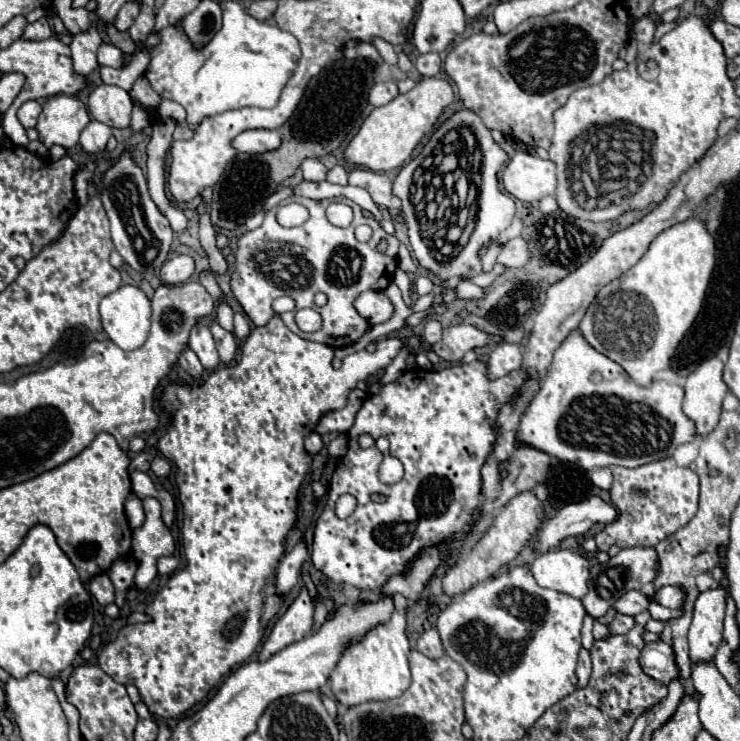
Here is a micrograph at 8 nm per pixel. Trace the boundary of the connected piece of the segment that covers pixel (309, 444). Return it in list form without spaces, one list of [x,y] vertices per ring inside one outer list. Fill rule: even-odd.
[[[313,431],[309,437],[305,437],[305,449],[307,449],[311,455],[317,455],[317,453],[321,451],[321,447],[323,447],[323,439],[321,439],[319,433]]]

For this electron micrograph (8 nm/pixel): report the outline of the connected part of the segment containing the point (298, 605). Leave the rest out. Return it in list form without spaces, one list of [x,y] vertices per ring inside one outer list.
[[[303,589],[299,597],[291,603],[291,607],[275,623],[271,635],[263,643],[259,661],[267,661],[283,647],[301,641],[311,631],[311,625],[313,625],[313,603],[307,595],[307,589]]]

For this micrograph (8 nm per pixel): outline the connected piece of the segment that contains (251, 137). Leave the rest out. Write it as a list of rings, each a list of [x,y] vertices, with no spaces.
[[[249,129],[239,133],[231,145],[239,151],[239,153],[265,153],[265,151],[273,151],[281,145],[281,133],[275,129]]]

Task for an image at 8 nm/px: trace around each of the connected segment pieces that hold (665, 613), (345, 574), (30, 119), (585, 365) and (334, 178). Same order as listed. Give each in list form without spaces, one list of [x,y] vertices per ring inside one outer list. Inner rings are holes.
[[[651,601],[649,613],[651,613],[651,617],[657,619],[657,621],[671,621],[671,619],[677,619],[677,617],[683,615],[681,609],[667,609],[667,607],[659,605],[657,601]]]
[[[473,361],[473,363],[469,363],[469,365],[455,365],[455,367],[449,367],[449,369],[443,369],[443,371],[423,371],[423,369],[407,371],[407,373],[403,373],[403,377],[399,377],[397,381],[385,385],[379,395],[367,397],[365,403],[361,405],[357,417],[355,417],[353,427],[351,427],[349,433],[347,433],[347,435],[349,435],[349,451],[347,451],[347,455],[343,457],[343,465],[339,463],[337,469],[335,469],[335,473],[333,473],[329,483],[329,493],[327,493],[327,507],[325,507],[325,511],[321,513],[321,517],[319,517],[317,525],[315,525],[315,531],[313,531],[313,547],[311,547],[313,565],[315,565],[325,577],[329,577],[329,579],[335,581],[335,583],[351,583],[351,585],[355,585],[355,587],[359,587],[359,589],[379,591],[391,577],[405,573],[407,565],[409,565],[425,547],[429,547],[429,545],[433,545],[433,543],[441,543],[441,541],[447,539],[449,535],[461,531],[461,529],[467,525],[467,521],[471,519],[471,515],[473,515],[473,511],[477,509],[477,505],[479,505],[479,495],[481,495],[481,475],[479,475],[479,469],[481,469],[485,457],[489,455],[489,451],[491,451],[491,447],[493,447],[493,439],[495,439],[493,423],[495,423],[495,417],[497,417],[497,411],[499,411],[499,407],[501,407],[505,401],[509,401],[511,395],[521,387],[523,379],[525,379],[525,371],[519,369],[519,371],[511,371],[509,375],[505,375],[505,377],[501,377],[501,379],[493,379],[493,381],[491,381],[491,379],[487,379],[487,375],[485,375],[485,363],[483,363],[483,361]],[[359,433],[369,433],[369,435],[375,437],[375,439],[379,439],[379,437],[387,437],[387,439],[389,439],[389,443],[391,443],[389,455],[391,455],[391,457],[397,457],[397,459],[403,463],[403,467],[405,467],[405,475],[403,475],[403,479],[401,479],[399,483],[385,485],[385,483],[379,479],[379,465],[381,465],[381,461],[383,461],[383,455],[381,455],[381,451],[379,451],[377,447],[361,449],[361,447],[357,445],[357,435],[359,435]],[[343,493],[351,493],[351,495],[357,497],[357,509],[355,509],[355,513],[353,513],[349,519],[339,519],[339,517],[335,515],[335,511],[333,511],[337,497],[343,495]],[[371,493],[383,495],[385,501],[383,501],[383,503],[371,501],[371,497],[369,497]]]
[[[27,101],[27,103],[23,103],[21,109],[17,111],[17,117],[19,117],[21,125],[23,125],[25,129],[29,129],[29,127],[35,127],[39,113],[41,113],[41,105],[39,105],[37,101]]]
[[[573,331],[555,351],[551,369],[541,381],[539,393],[533,397],[527,413],[521,417],[517,437],[523,443],[529,443],[561,461],[575,463],[585,471],[611,465],[639,467],[667,459],[679,445],[691,443],[695,439],[695,423],[681,409],[683,395],[683,387],[677,383],[653,381],[649,387],[637,385],[633,379],[629,379],[623,367],[595,351],[579,331]]]
[[[335,165],[329,175],[327,175],[327,181],[331,183],[339,183],[339,185],[345,185],[347,183],[347,169],[343,165]]]

